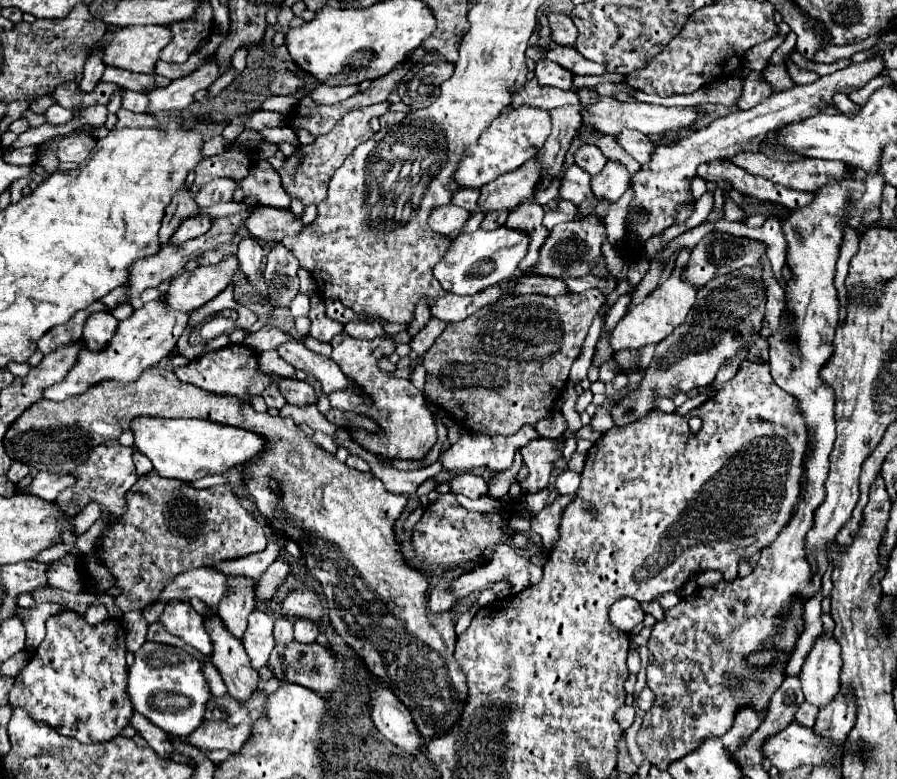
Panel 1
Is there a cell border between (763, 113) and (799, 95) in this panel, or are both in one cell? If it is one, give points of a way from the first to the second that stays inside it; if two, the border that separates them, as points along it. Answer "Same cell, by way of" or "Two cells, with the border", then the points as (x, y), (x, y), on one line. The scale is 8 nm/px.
Same cell, by way of (778, 101)

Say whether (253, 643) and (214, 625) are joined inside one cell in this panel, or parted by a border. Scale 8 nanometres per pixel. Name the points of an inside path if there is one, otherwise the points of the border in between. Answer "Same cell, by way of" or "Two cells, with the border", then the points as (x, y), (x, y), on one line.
Two cells, with the border (241, 639), (247, 657), (250, 658), (250, 664), (258, 671)

